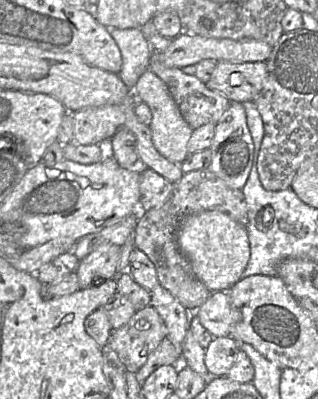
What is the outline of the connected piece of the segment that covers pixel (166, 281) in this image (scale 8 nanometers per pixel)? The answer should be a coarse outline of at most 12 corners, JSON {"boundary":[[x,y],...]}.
{"boundary":[[209,168],[183,174],[132,241],[194,312],[212,292],[179,248],[180,224],[219,211],[247,228],[243,191]]}

